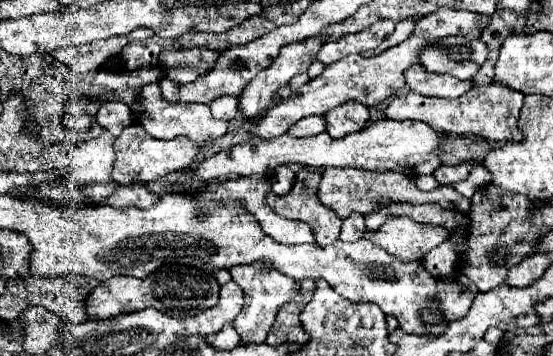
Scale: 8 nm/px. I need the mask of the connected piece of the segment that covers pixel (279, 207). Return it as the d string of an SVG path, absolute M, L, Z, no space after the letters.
M312 167L298 171L290 193L276 195L268 191L266 201L274 213L312 225L318 245L330 245L339 238L342 221L336 217L336 213L324 209L324 205L316 201L316 185L320 183L320 173L322 169Z

